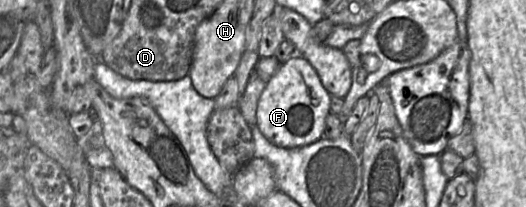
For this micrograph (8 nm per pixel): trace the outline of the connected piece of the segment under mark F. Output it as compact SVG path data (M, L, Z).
M296 53L280 64L265 84L258 100L257 126L264 137L278 147L296 148L311 144L323 137L325 119L330 113L330 98L312 65Z

